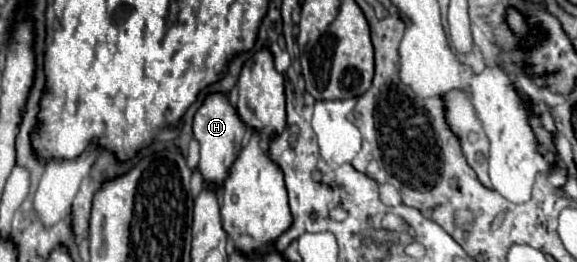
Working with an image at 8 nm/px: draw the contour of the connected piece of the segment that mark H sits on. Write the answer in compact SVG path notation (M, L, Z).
M210 93L198 107L194 115L194 137L200 143L200 163L198 169L202 173L204 183L220 189L222 179L228 175L228 169L232 161L236 159L238 151L242 149L242 139L246 135L248 127L238 115L236 107L230 103L230 97L226 93Z

